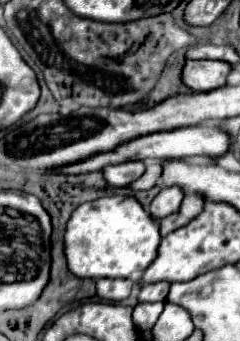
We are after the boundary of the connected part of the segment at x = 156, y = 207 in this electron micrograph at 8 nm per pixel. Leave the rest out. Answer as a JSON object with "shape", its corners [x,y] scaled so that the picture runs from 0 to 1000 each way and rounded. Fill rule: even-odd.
{"shape":[[[692,551],[692,557],[667,557],[667,569],[633,587],[625,598],[625,633],[667,651],[675,639],[742,622],[750,598],[758,598],[758,563],[742,563],[742,551]]]}

